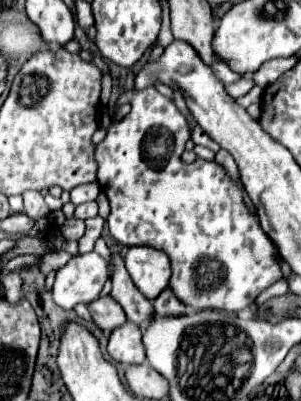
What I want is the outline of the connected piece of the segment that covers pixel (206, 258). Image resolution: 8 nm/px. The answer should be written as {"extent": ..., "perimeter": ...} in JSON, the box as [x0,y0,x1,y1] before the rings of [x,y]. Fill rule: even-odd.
{"extent":[95,86,283,312],"perimeter":[[[155,86],[125,90],[111,108],[111,120],[107,136],[95,146],[95,160],[99,166],[97,182],[111,202],[111,214],[107,218],[111,236],[123,246],[147,244],[167,252],[173,266],[169,286],[183,304],[195,310],[213,308],[239,312],[253,304],[265,288],[283,278],[281,254],[265,230],[261,230],[259,216],[247,208],[241,182],[235,182],[217,162],[197,158],[193,164],[185,164],[181,160],[185,142],[189,140],[189,126],[171,100],[161,96]],[[123,104],[131,104],[133,108],[127,116],[115,120]]]}

